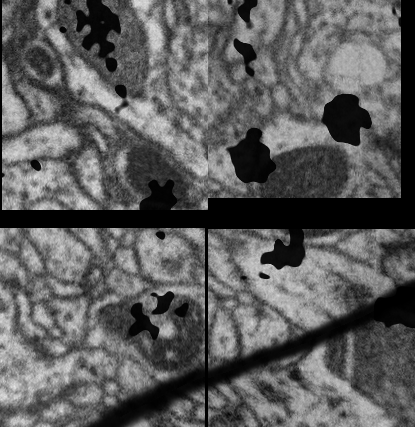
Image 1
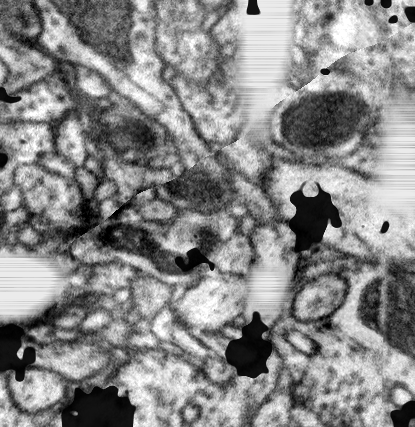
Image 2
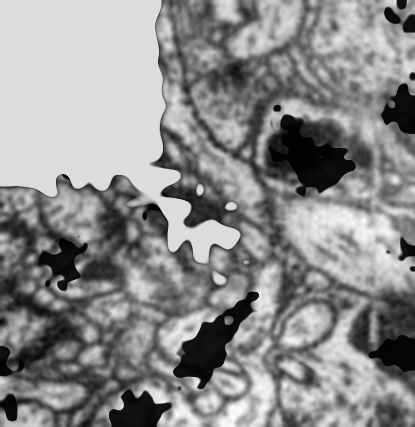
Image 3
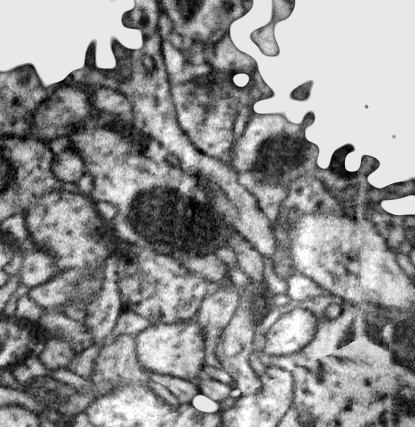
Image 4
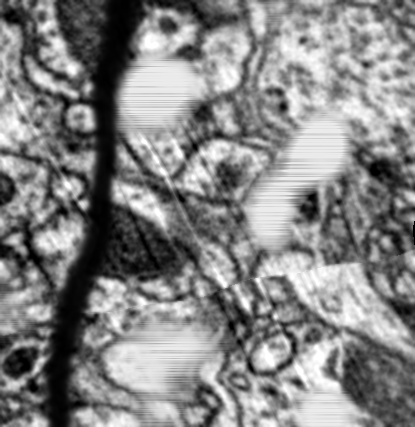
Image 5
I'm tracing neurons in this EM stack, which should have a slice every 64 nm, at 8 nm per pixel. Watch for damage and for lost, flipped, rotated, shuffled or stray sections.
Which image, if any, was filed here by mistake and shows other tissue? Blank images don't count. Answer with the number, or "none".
none

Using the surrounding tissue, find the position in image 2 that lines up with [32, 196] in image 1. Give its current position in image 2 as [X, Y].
[16, 160]

